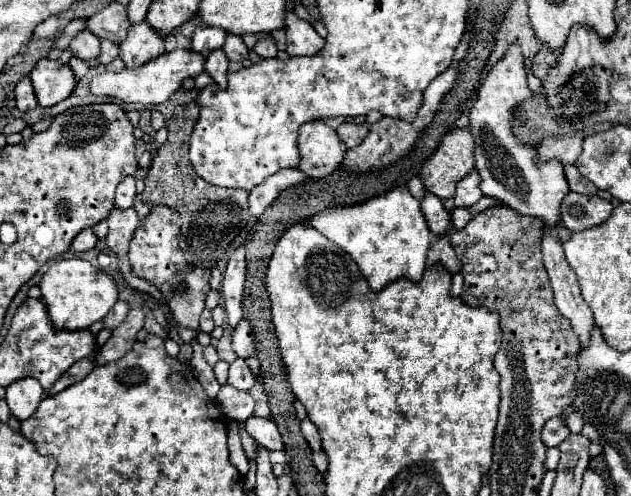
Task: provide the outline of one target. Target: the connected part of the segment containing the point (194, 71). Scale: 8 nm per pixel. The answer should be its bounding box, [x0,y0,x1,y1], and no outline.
[91,48,205,104]

